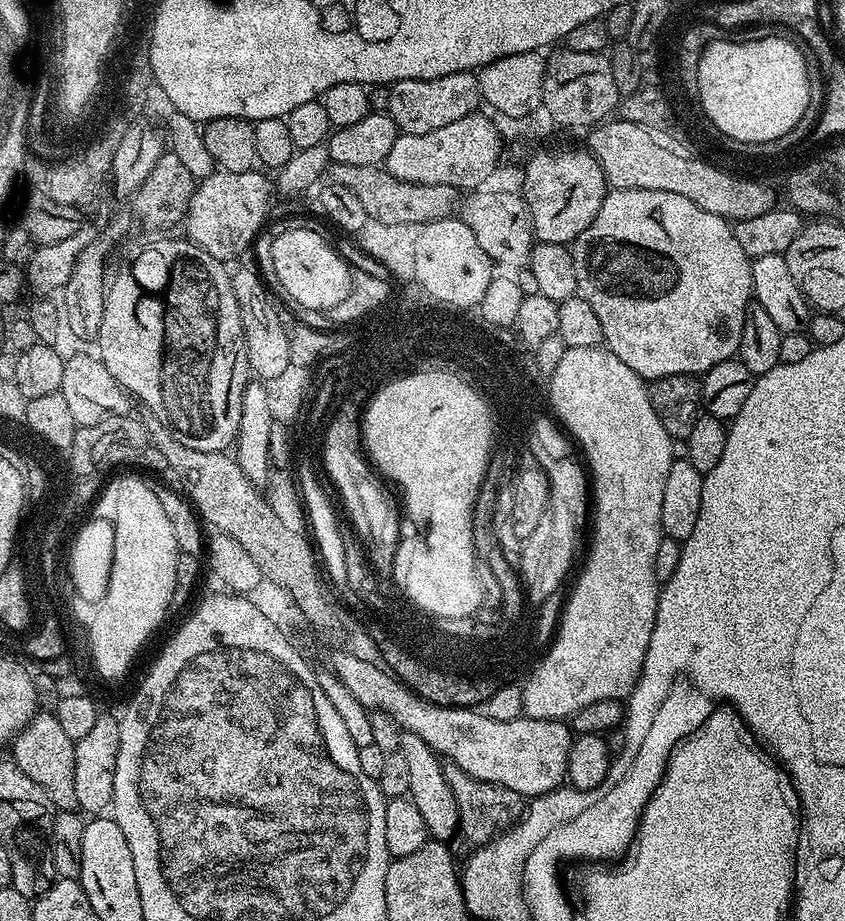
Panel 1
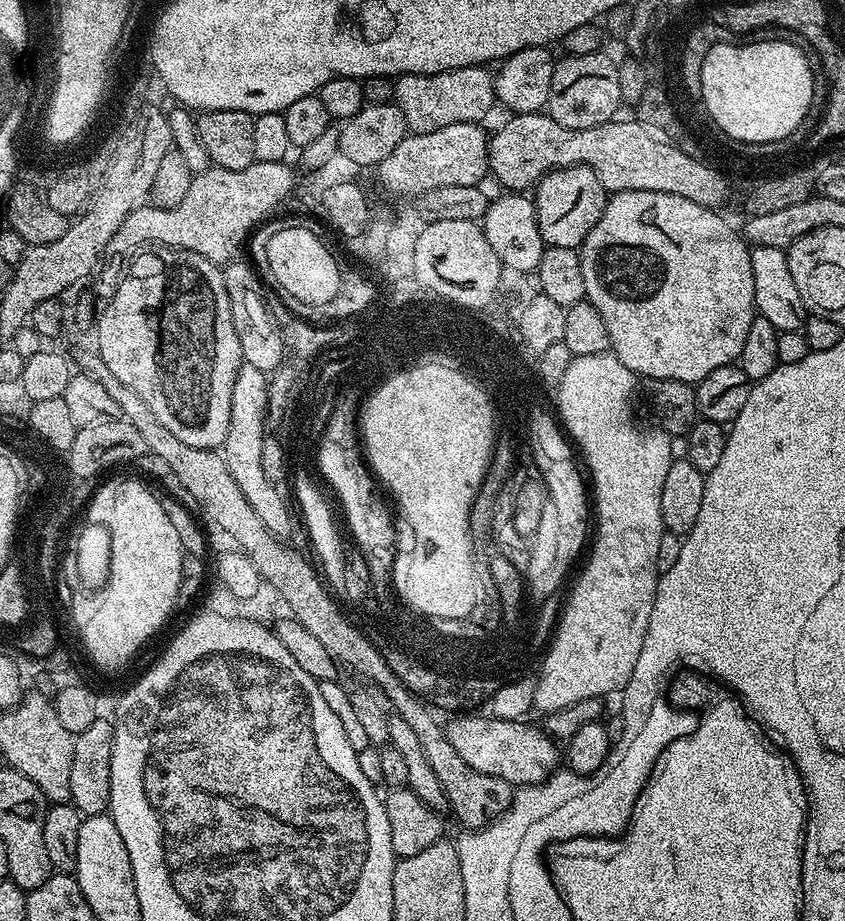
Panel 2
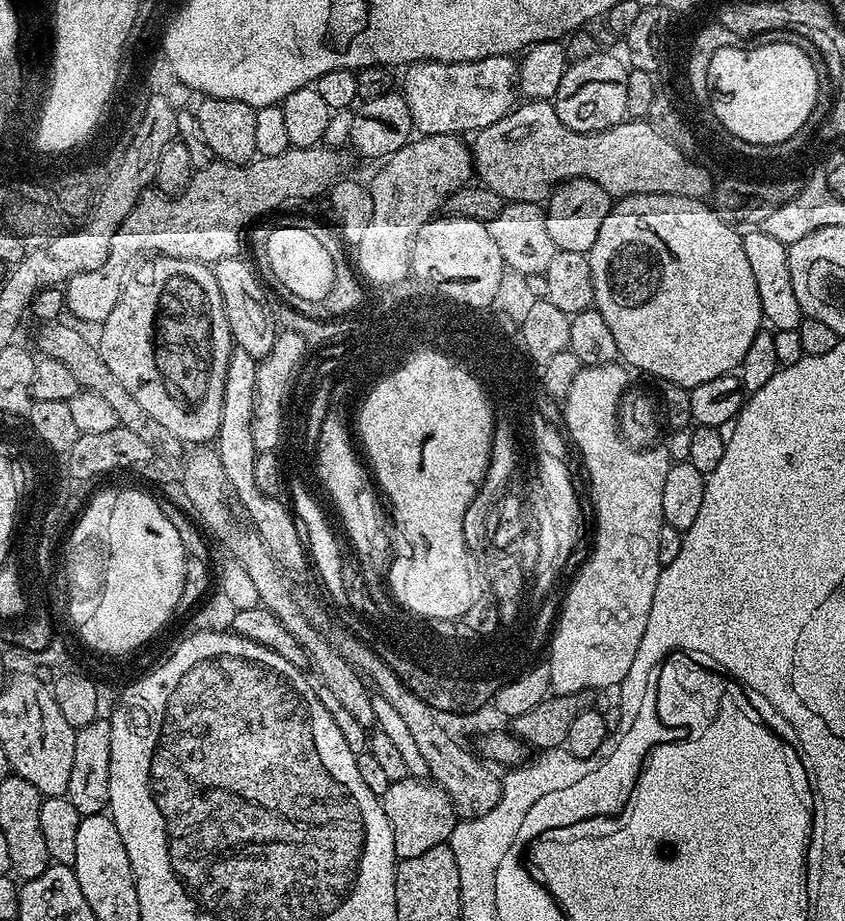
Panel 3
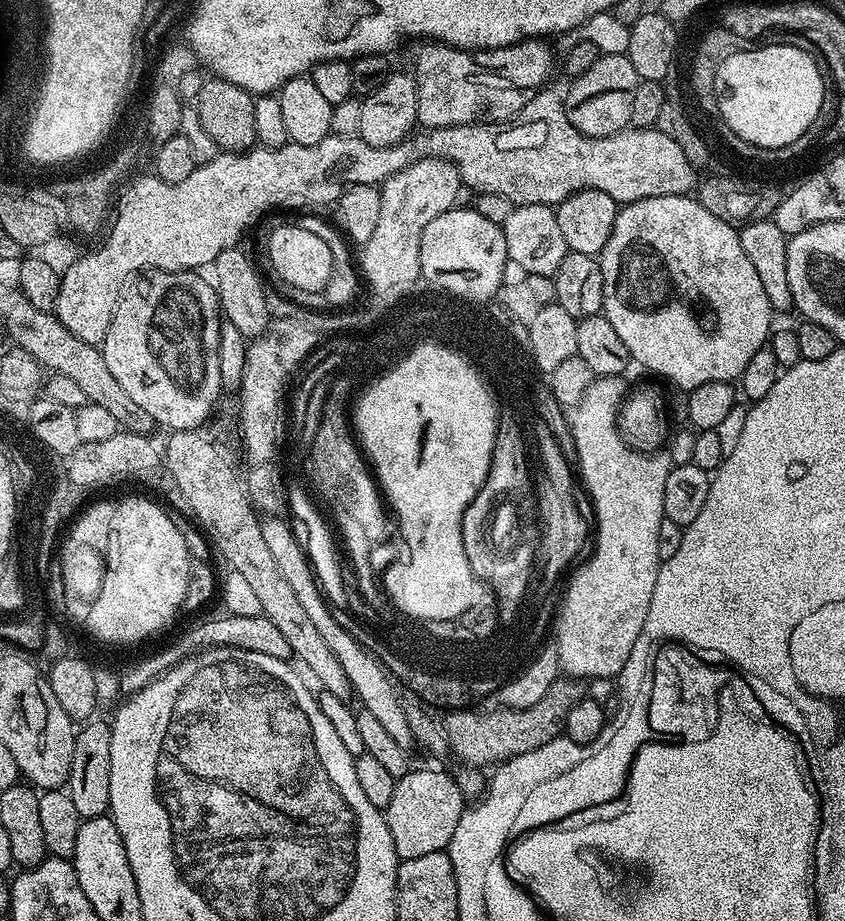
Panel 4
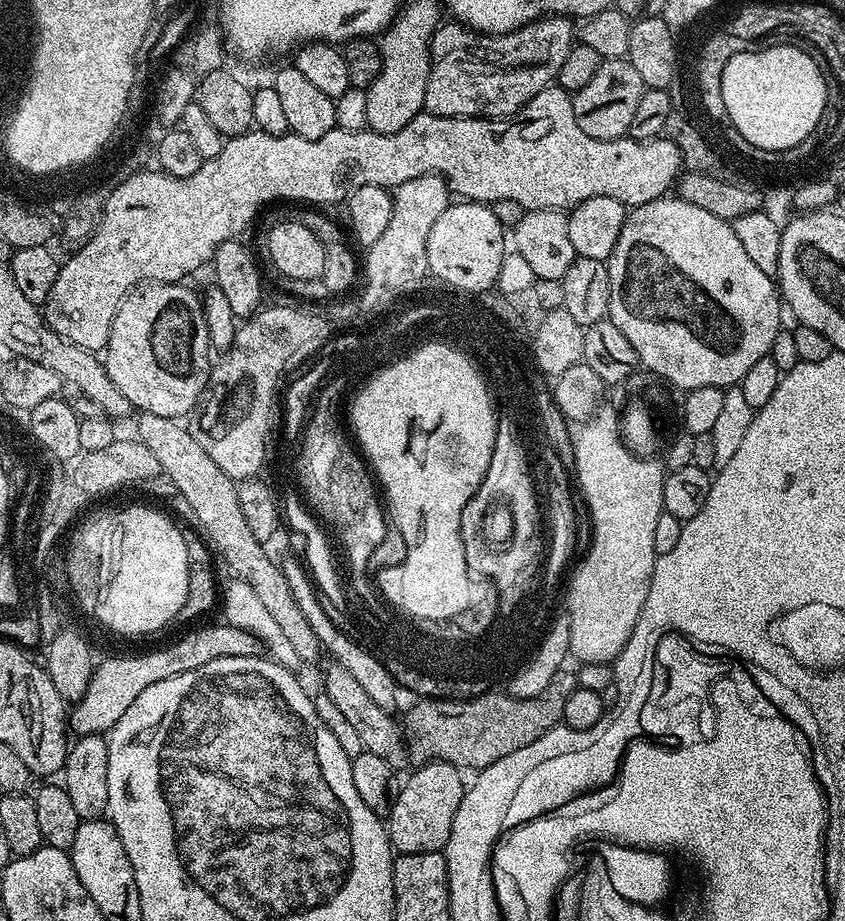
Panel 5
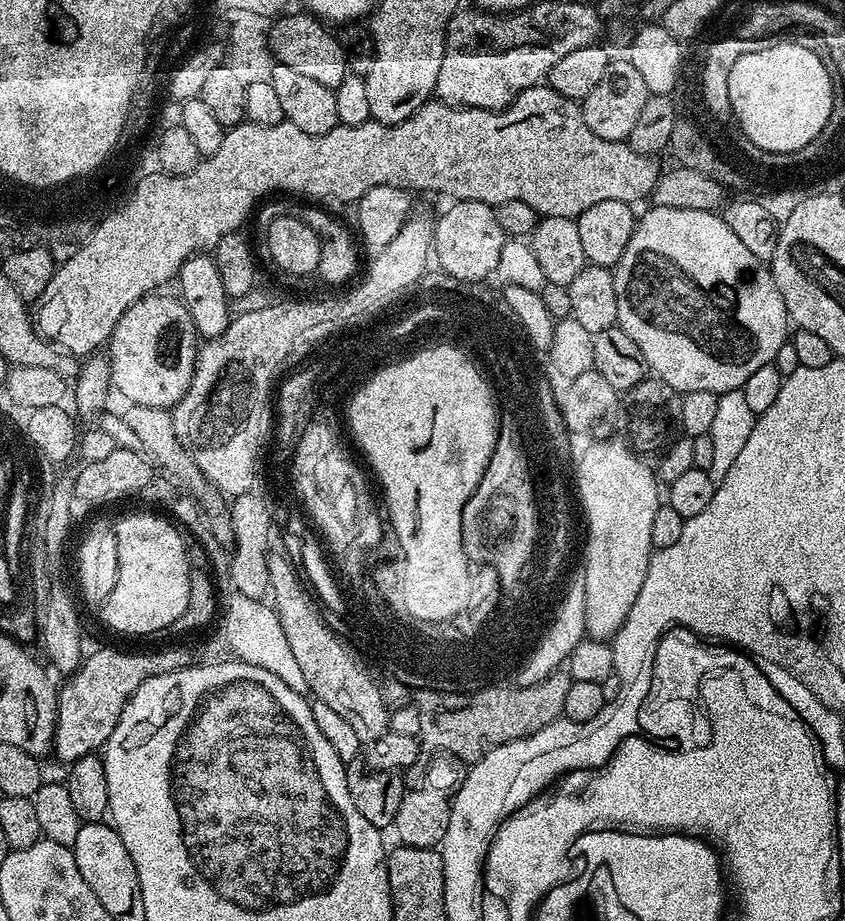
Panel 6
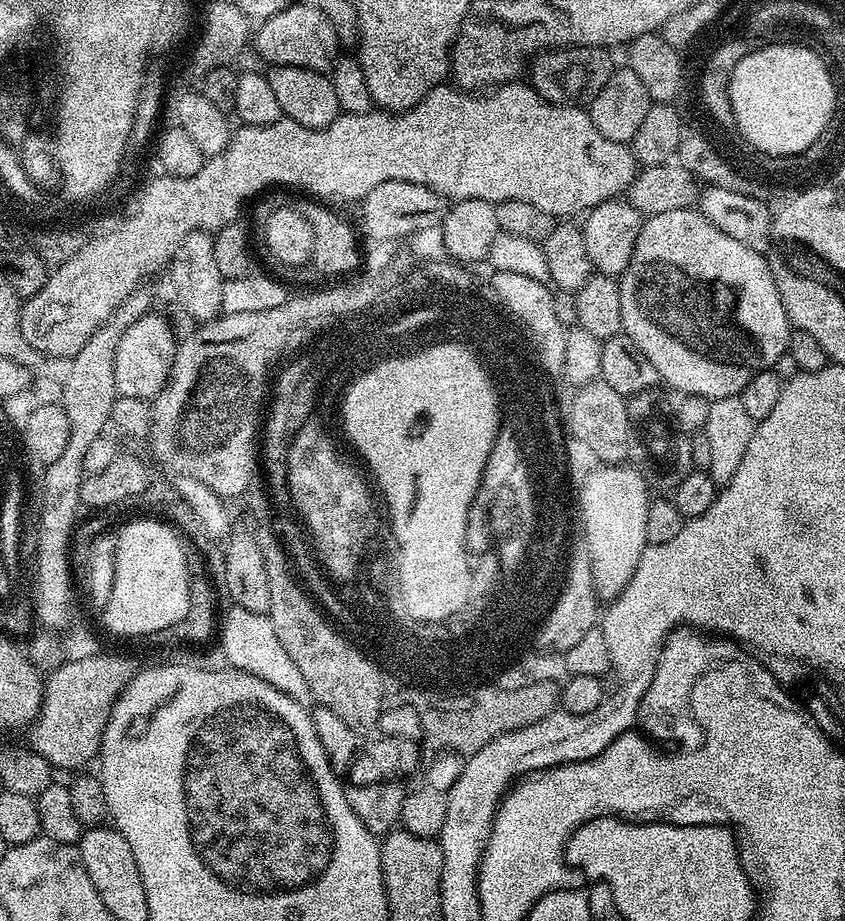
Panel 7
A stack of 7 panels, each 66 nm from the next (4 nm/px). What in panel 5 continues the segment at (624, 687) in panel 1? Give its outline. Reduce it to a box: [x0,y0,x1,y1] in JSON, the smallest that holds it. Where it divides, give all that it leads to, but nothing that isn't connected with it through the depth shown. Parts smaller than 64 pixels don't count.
[566,415,666,666]

